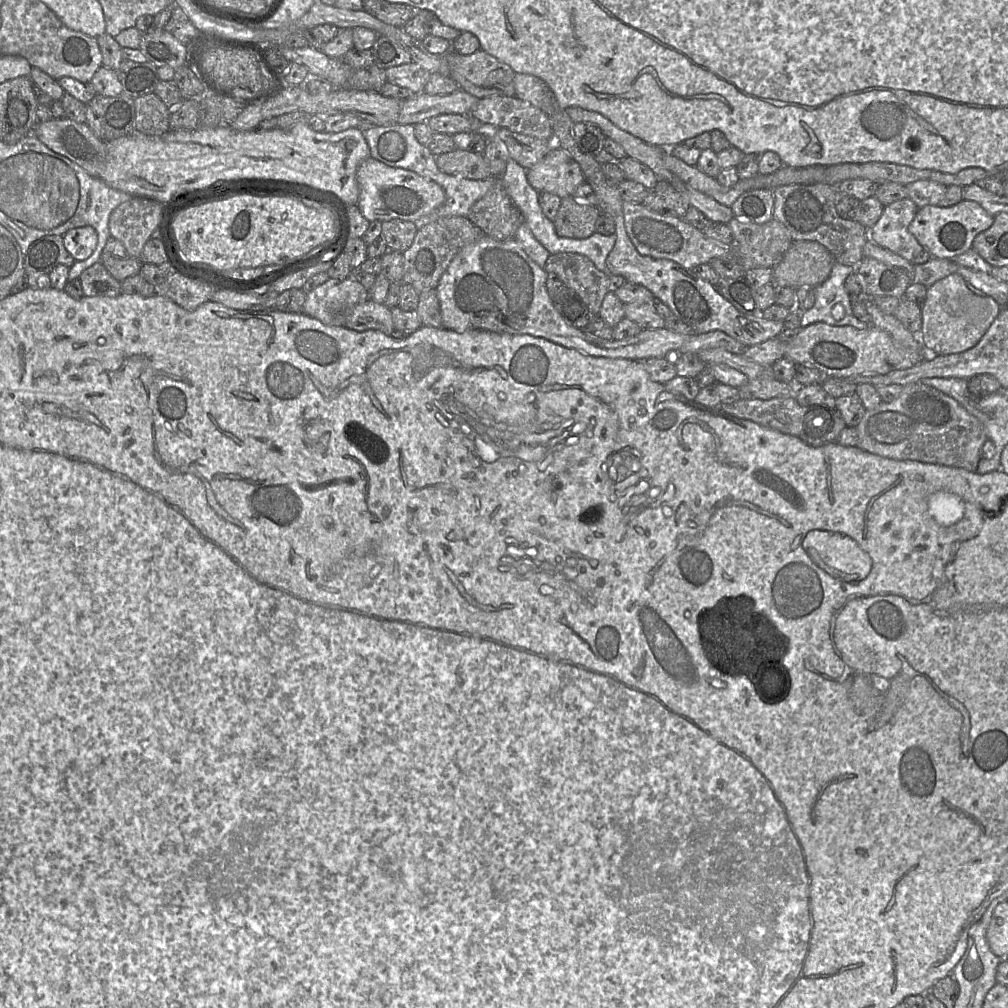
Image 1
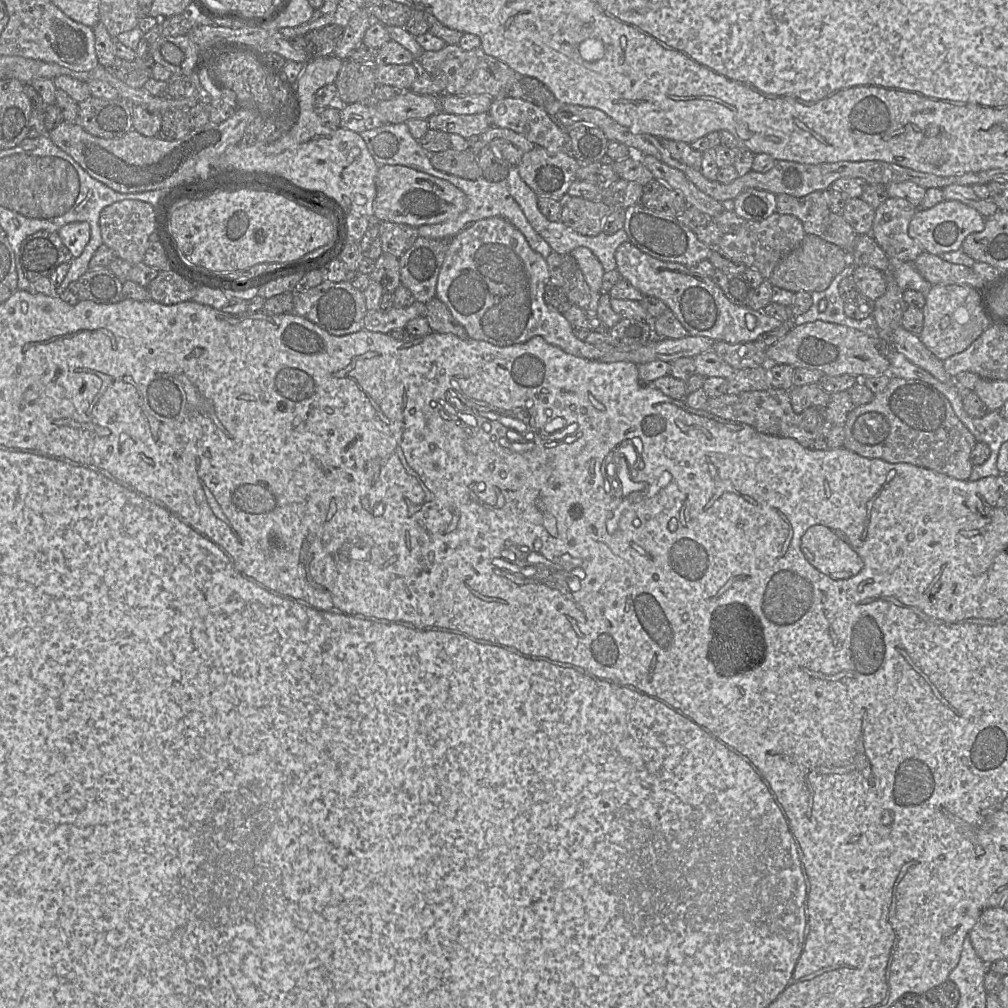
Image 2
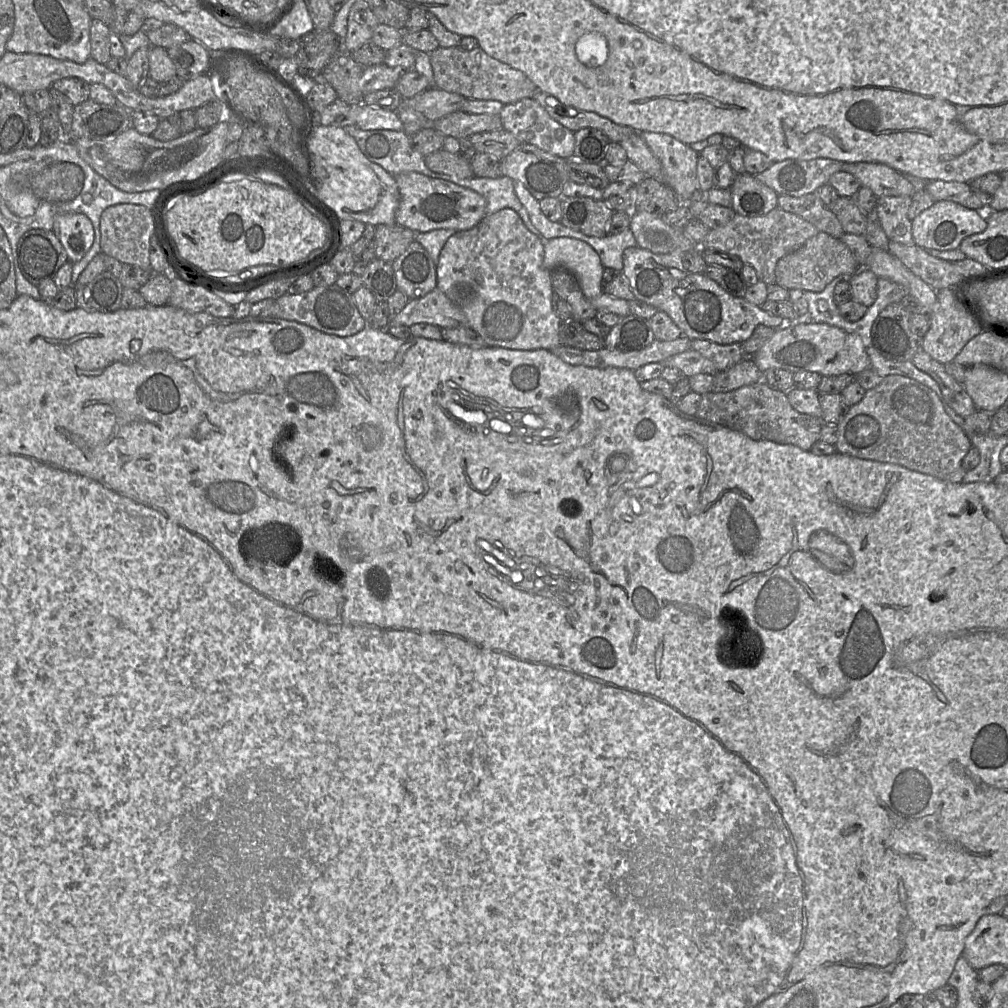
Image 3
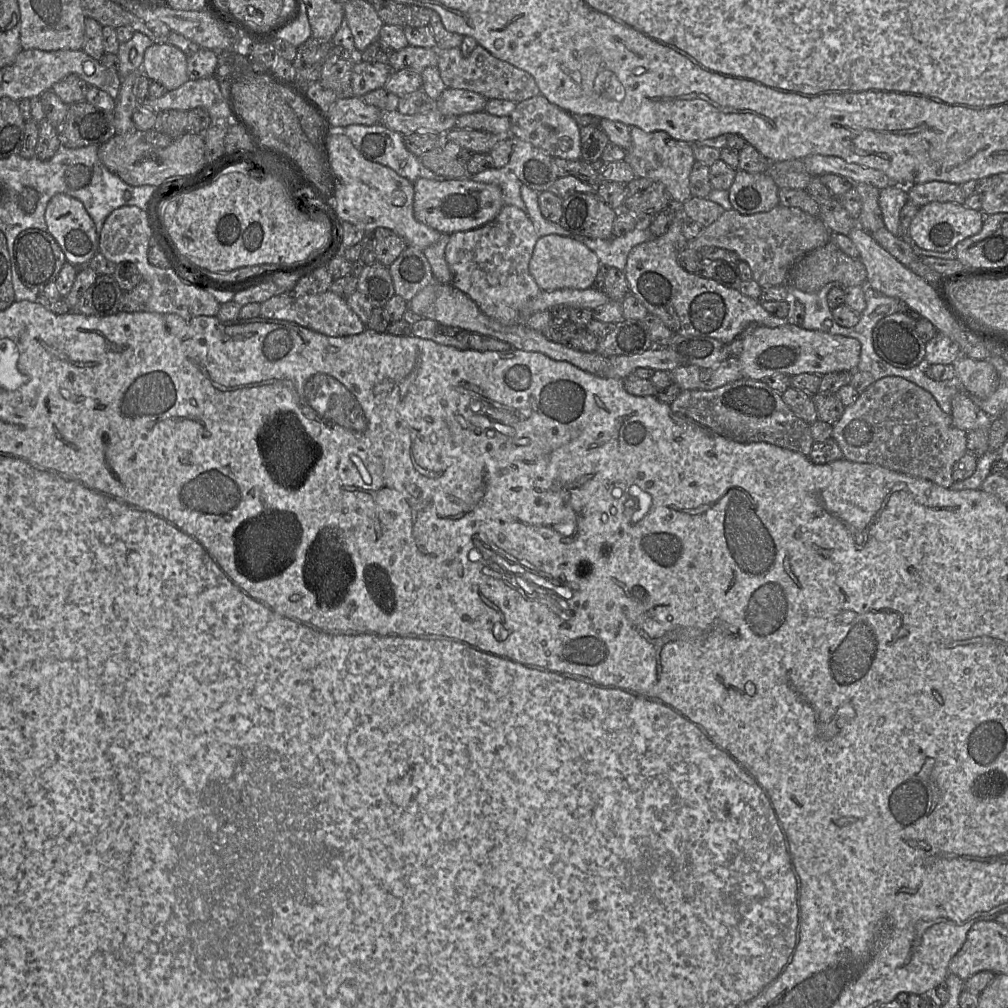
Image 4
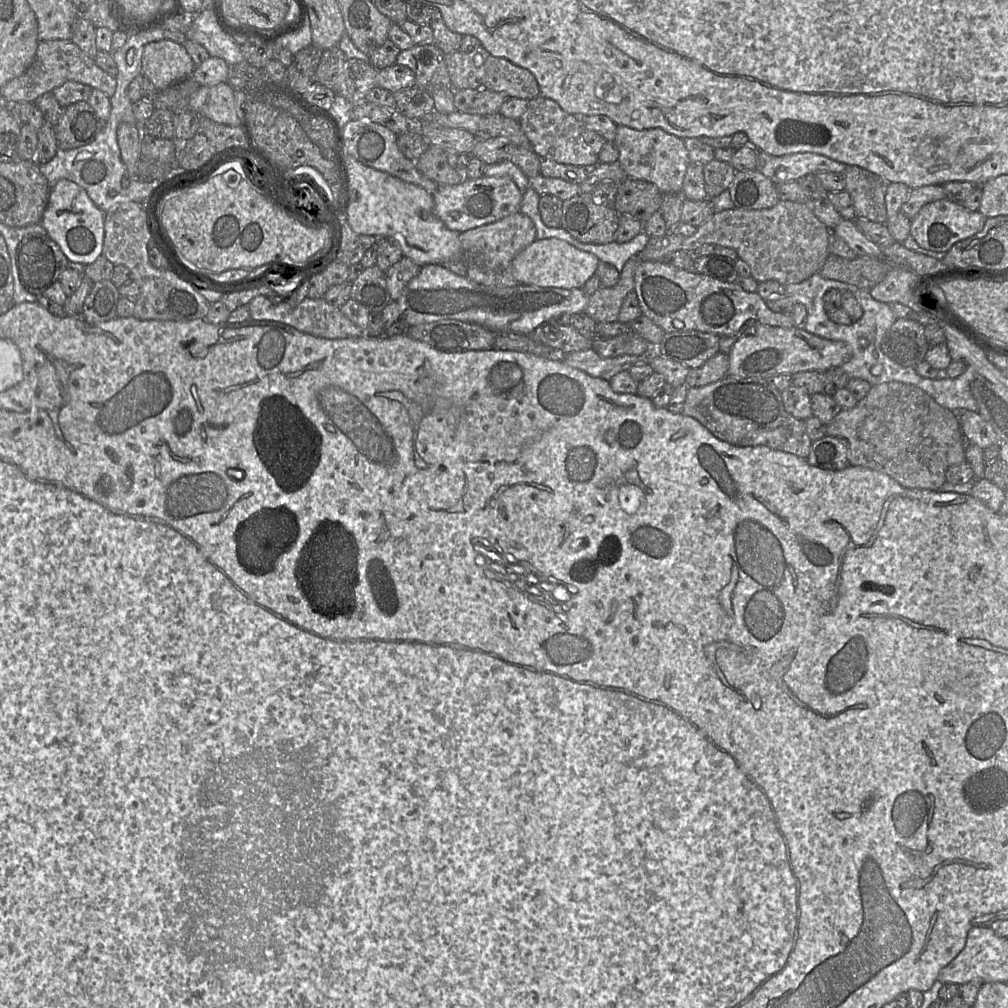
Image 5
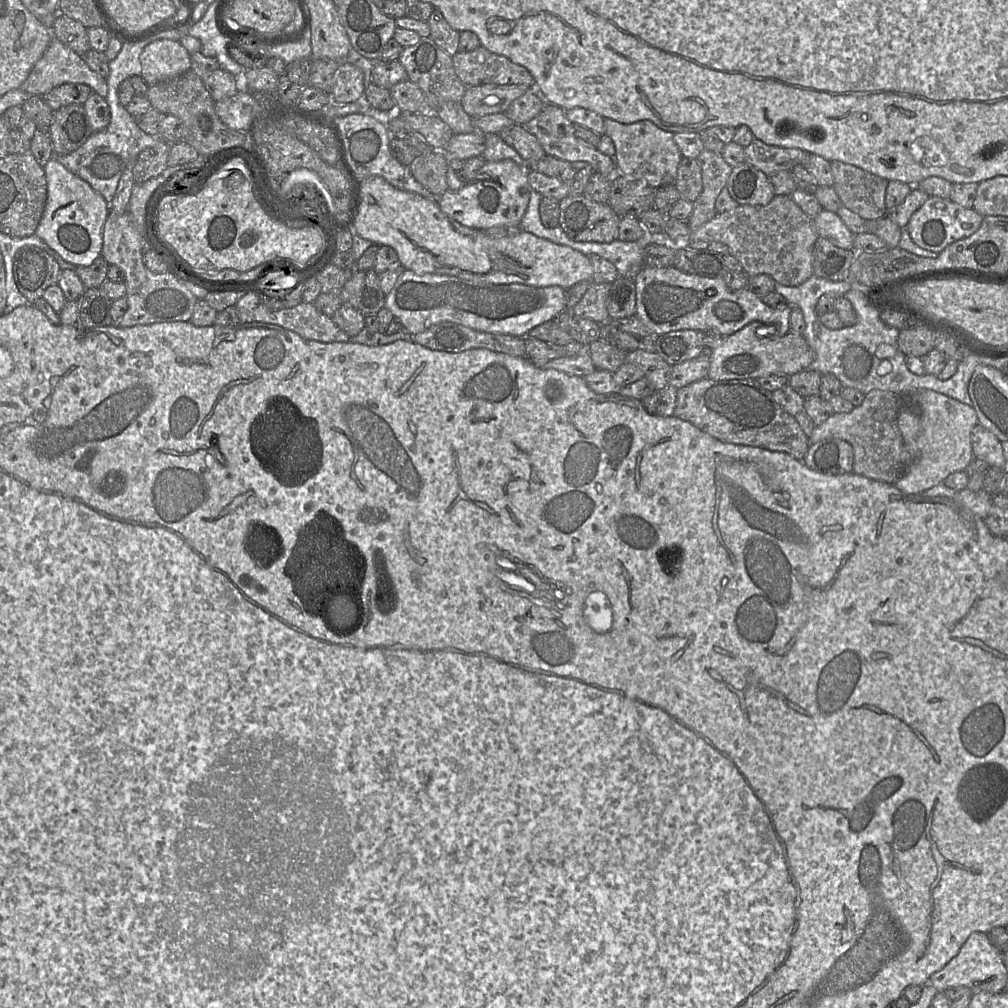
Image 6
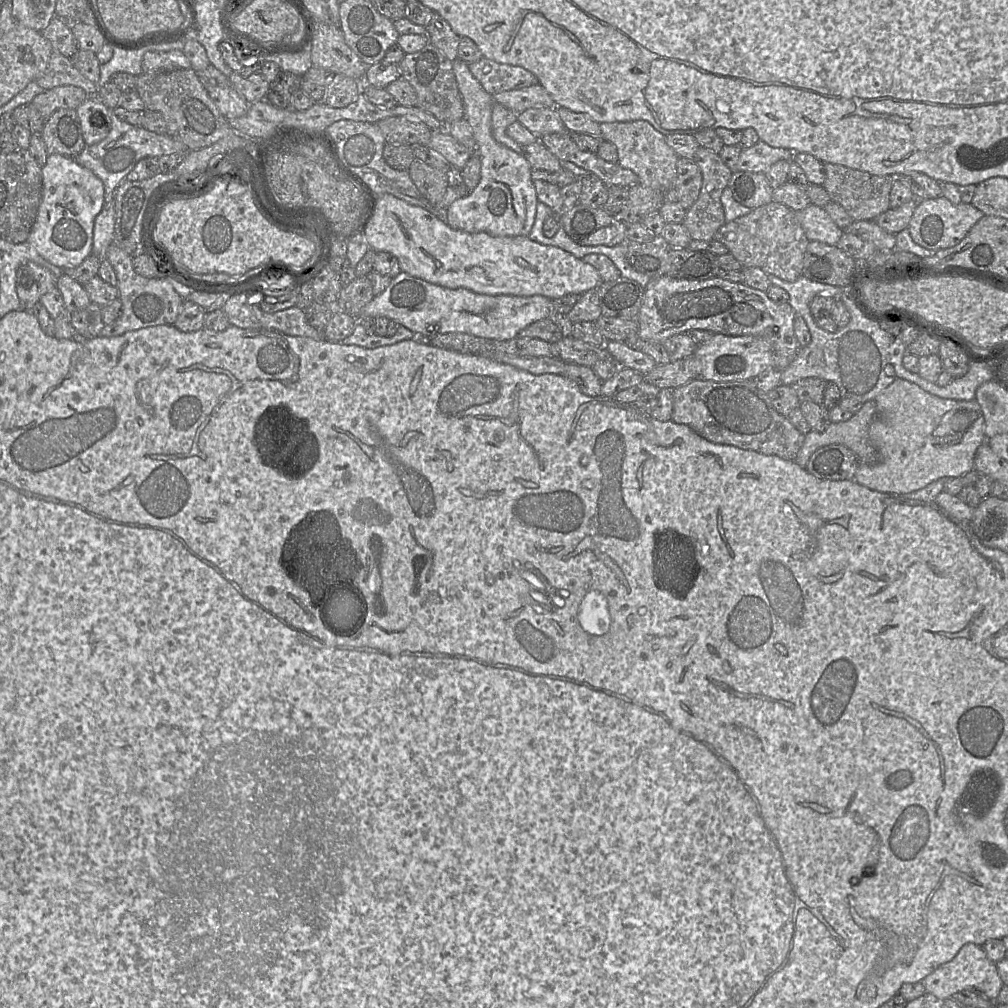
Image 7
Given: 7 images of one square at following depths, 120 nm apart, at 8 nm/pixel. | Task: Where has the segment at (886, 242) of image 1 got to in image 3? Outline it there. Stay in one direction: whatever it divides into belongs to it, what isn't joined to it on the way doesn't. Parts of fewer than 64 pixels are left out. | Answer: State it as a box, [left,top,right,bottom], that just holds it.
[876,196,914,245]

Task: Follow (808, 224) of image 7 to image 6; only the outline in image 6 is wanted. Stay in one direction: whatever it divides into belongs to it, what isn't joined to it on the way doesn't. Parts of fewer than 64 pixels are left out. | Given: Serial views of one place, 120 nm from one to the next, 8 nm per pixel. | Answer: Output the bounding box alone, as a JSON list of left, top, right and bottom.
[813,209,855,250]

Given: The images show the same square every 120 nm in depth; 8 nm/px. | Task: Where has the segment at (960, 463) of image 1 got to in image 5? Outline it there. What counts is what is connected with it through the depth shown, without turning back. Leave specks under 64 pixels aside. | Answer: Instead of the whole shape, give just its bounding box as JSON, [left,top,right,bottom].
[826,382,963,491]

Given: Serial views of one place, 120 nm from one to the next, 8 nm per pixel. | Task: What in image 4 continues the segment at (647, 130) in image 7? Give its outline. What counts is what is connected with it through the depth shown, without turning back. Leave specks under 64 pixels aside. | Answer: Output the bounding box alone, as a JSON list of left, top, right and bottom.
[624,126,696,205]

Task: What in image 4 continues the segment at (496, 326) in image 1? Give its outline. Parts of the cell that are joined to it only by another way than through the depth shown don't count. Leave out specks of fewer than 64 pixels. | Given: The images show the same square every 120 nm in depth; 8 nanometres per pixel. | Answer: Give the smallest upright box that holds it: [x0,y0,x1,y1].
[445,205,553,333]

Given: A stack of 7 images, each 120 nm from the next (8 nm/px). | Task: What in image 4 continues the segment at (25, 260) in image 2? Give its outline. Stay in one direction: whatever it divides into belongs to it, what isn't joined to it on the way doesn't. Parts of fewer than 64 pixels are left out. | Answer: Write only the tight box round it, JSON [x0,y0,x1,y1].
[12,228,66,294]

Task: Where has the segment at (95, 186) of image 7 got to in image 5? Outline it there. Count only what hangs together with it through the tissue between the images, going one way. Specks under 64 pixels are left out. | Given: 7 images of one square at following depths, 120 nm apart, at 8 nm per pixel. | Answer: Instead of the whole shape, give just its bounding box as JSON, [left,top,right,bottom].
[41,179,105,266]

